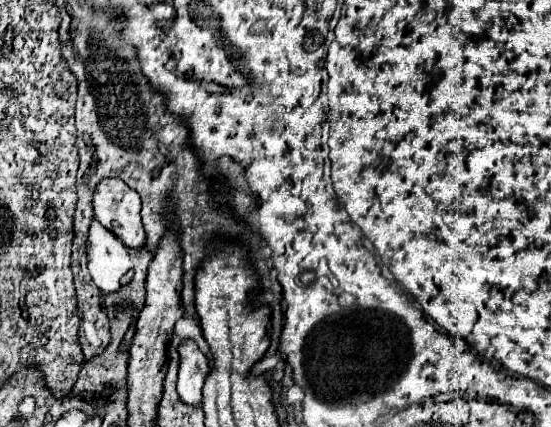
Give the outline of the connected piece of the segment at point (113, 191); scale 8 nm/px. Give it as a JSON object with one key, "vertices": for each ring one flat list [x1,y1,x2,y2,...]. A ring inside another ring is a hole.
{"vertices":[[103,178,93,194,95,218,117,234,123,244,141,248,145,244,145,230,141,224,141,198,119,178]]}

